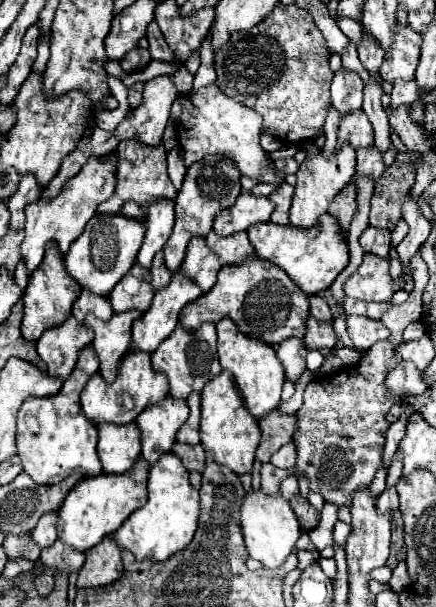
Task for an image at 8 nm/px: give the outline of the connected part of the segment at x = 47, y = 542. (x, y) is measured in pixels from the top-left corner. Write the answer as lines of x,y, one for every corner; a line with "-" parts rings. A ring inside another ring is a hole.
50,511
46,515
40,517
38,525
32,531
34,541
40,547
50,547
56,539
58,539
58,531
56,531
56,521
58,521
58,511

